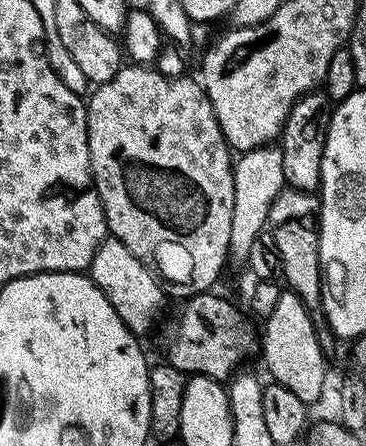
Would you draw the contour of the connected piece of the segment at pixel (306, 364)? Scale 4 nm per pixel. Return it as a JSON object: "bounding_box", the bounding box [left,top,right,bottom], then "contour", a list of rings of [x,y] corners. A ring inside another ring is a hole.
{"bounding_box":[259,292,327,404],"contour":[[[283,292],[279,296],[278,303],[275,304],[275,312],[271,312],[271,316],[264,319],[263,326],[265,326],[265,331],[262,329],[259,334],[259,350],[260,353],[265,353],[265,366],[269,369],[270,376],[273,377],[270,379],[276,385],[295,392],[299,400],[313,404],[313,401],[325,390],[325,362],[327,362],[327,356],[319,348],[317,322],[314,315],[303,304],[303,300],[299,300],[297,294]]]}

